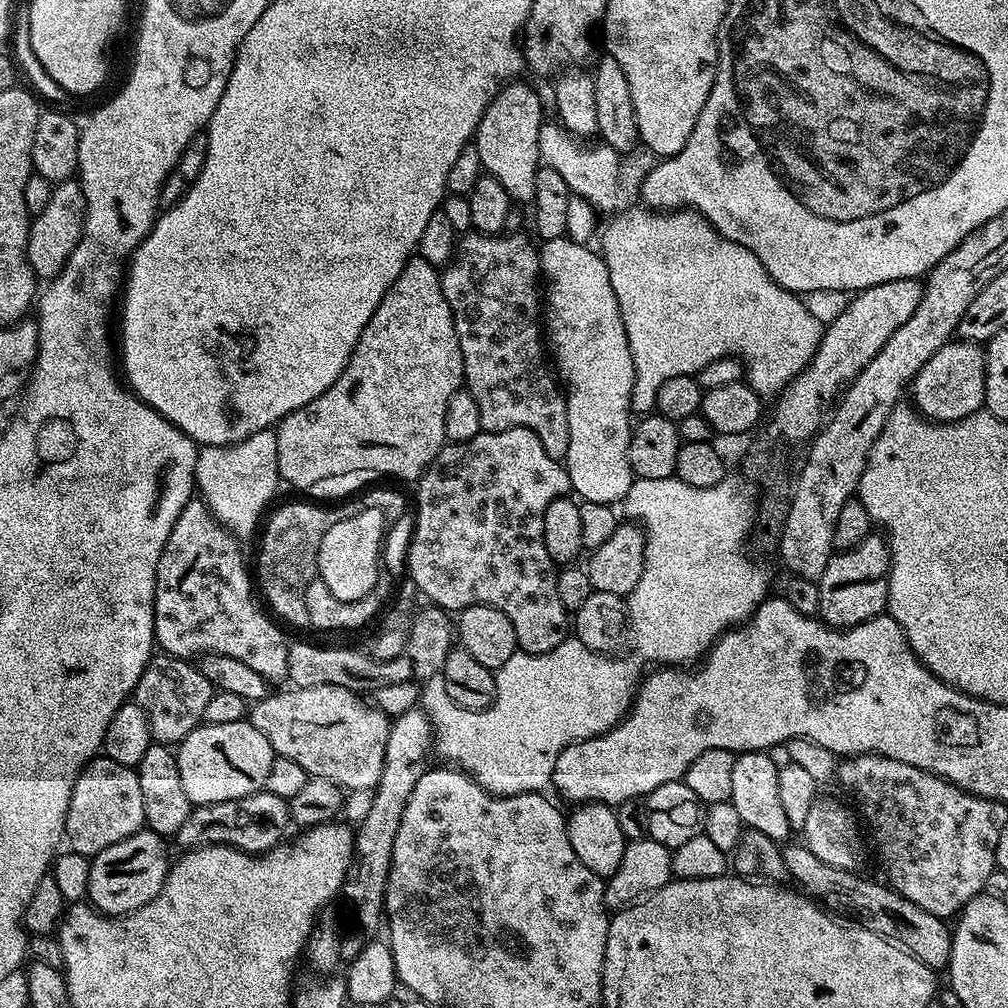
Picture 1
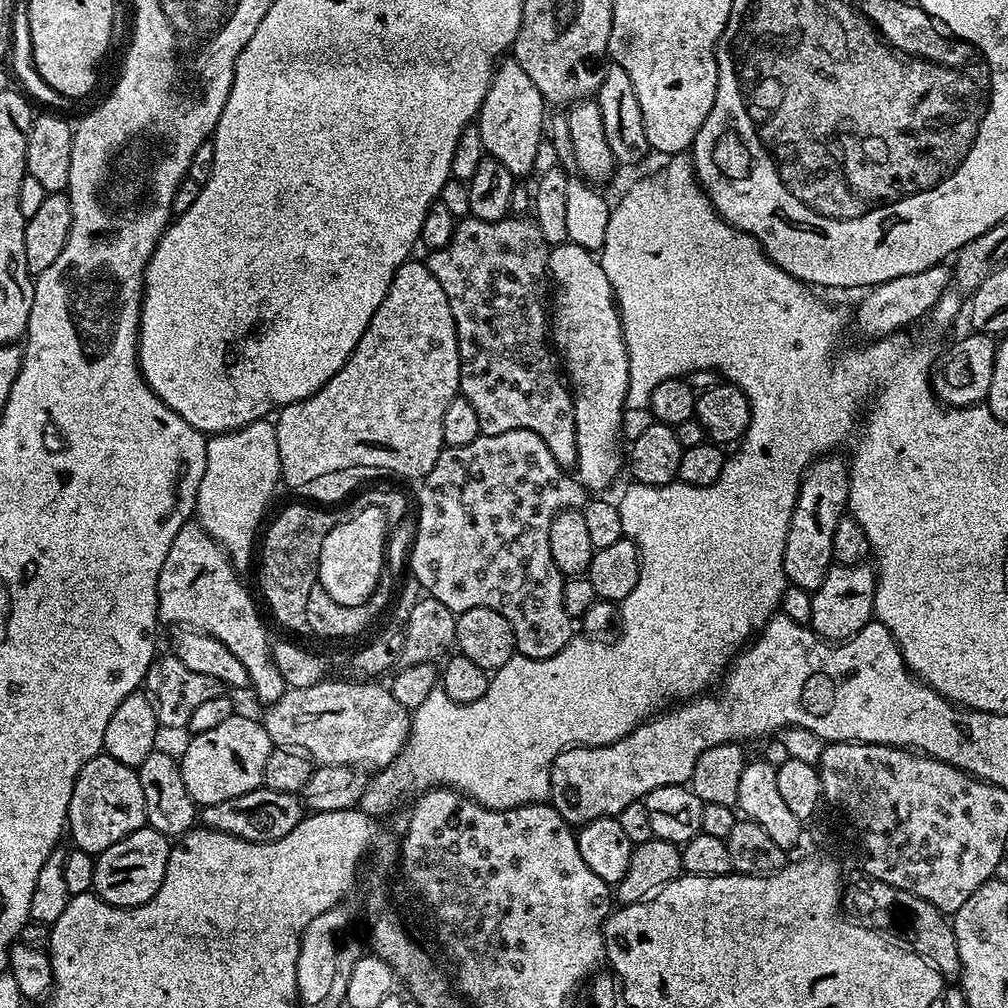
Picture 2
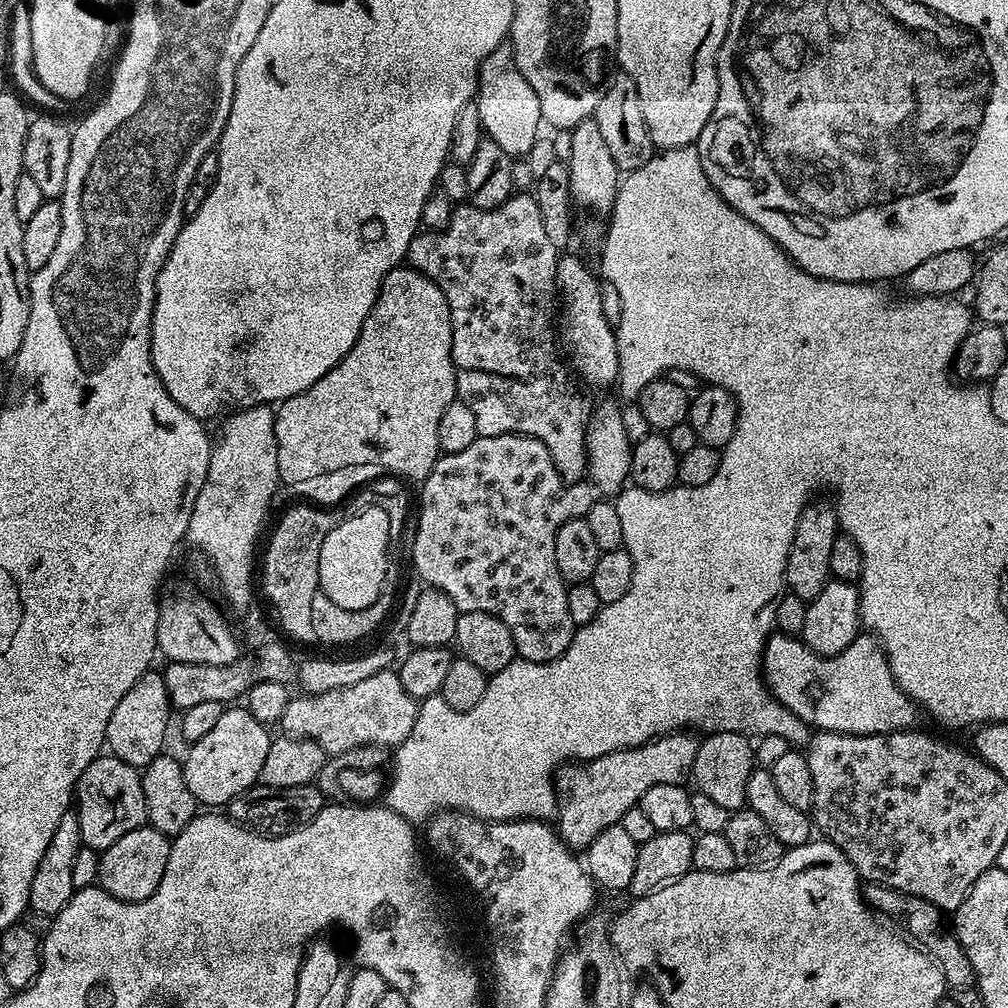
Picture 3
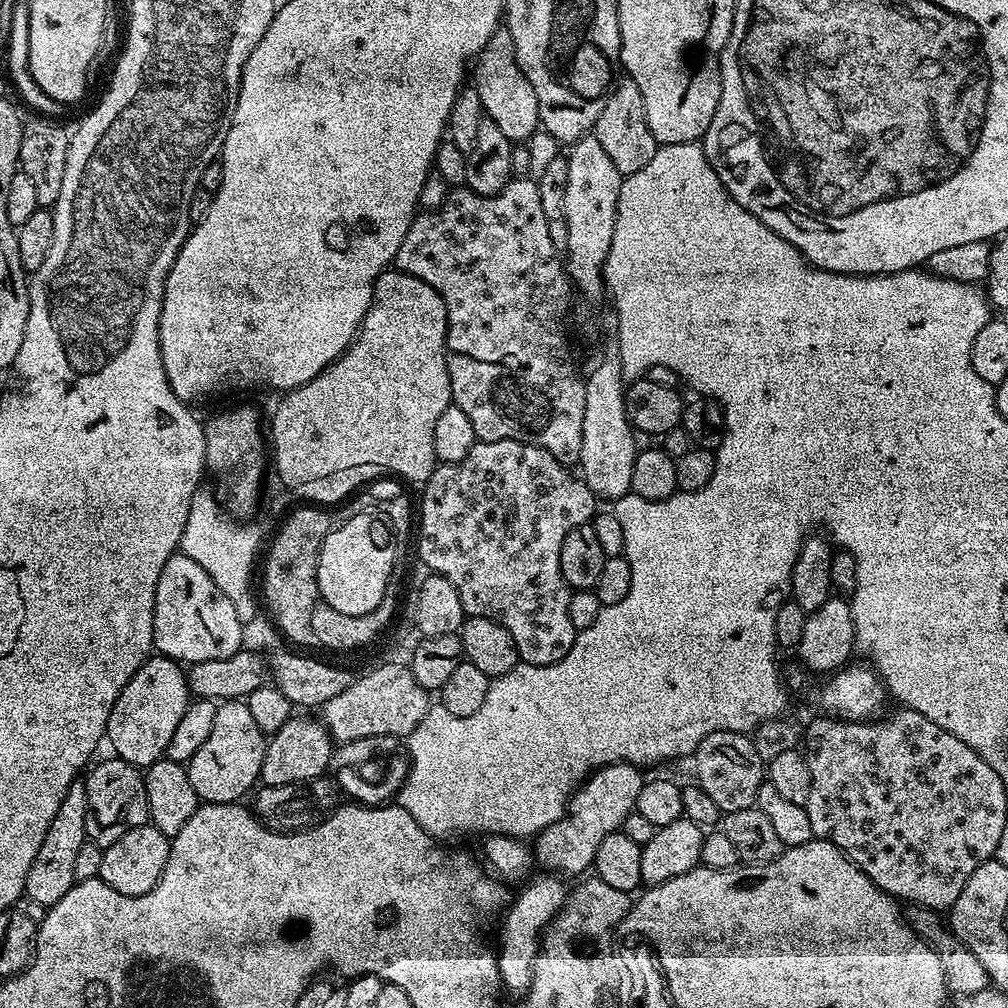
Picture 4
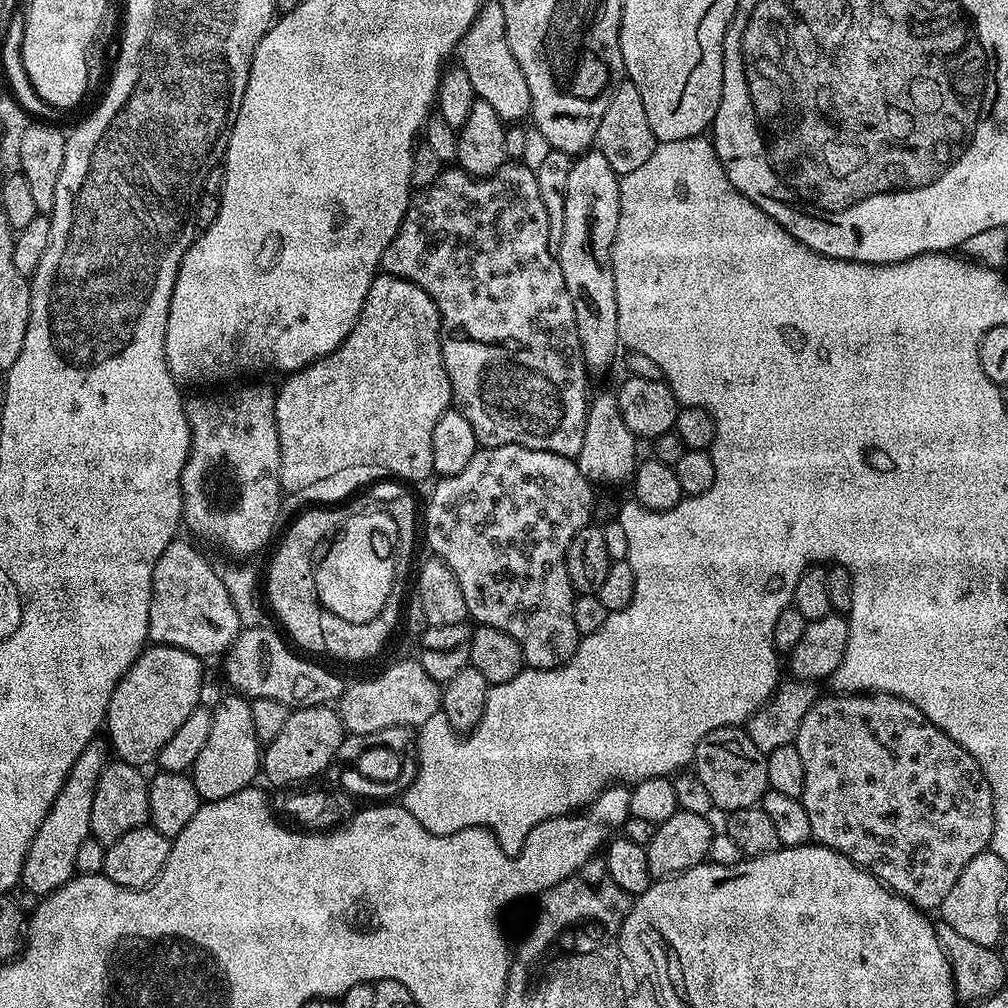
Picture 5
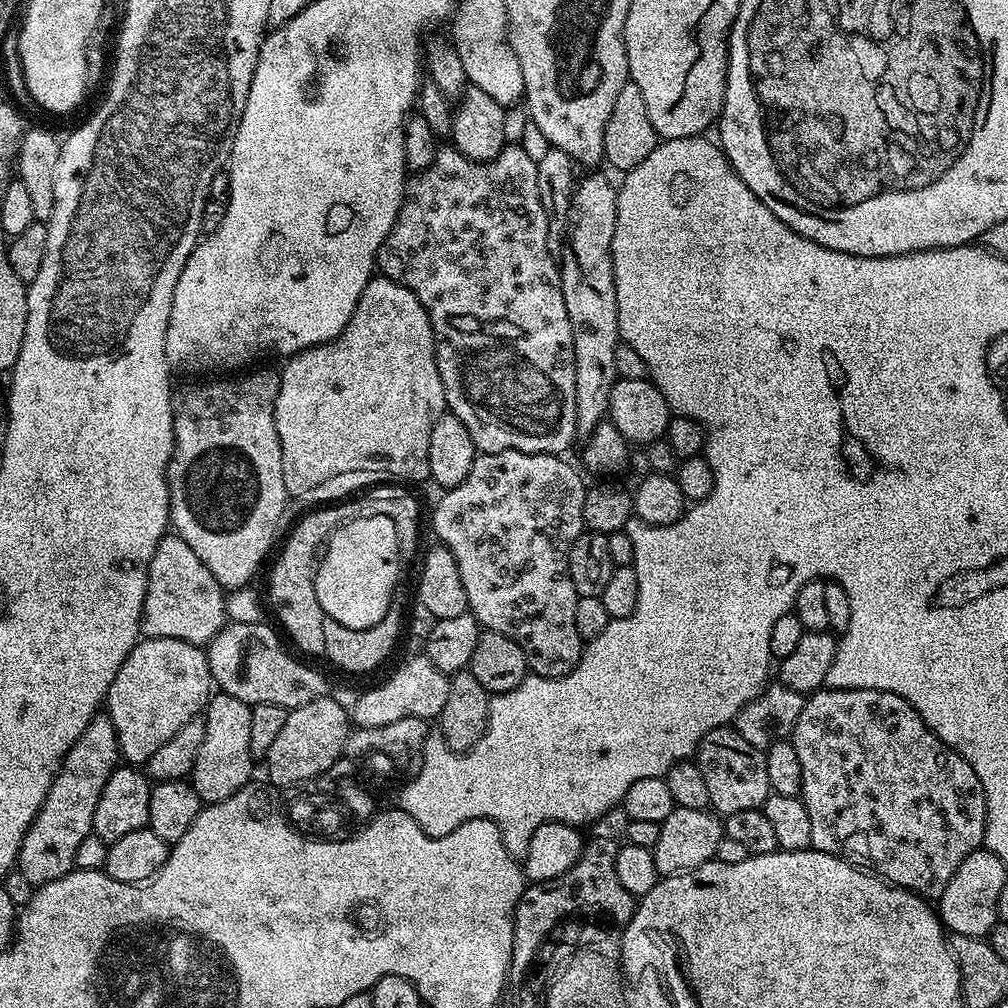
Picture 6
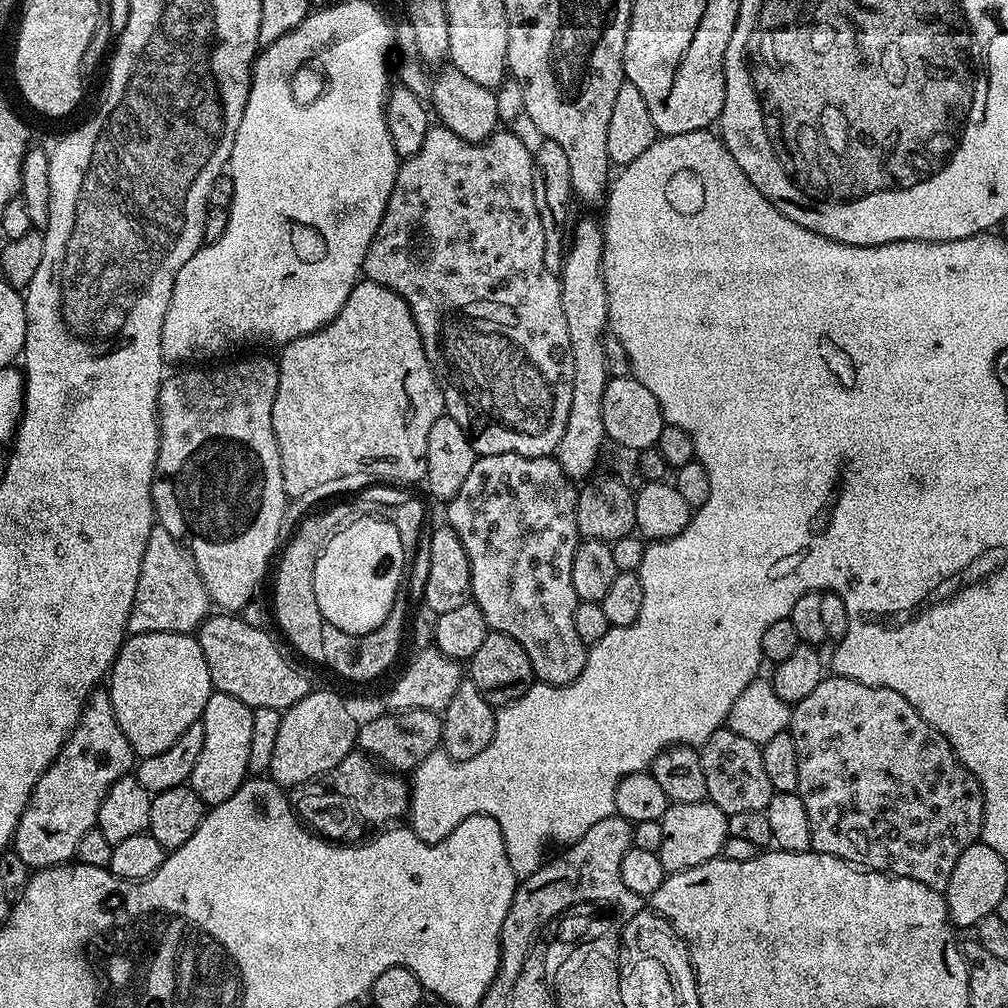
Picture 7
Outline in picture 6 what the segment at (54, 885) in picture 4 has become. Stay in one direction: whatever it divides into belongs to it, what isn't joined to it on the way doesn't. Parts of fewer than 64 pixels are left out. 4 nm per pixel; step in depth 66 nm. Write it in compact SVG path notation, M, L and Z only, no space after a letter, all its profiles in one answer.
M97 714L82 730L82 738L74 742L72 749L60 764L58 774L38 810L32 825L22 838L20 853L16 856L16 868L34 886L54 882L73 871L74 853L82 838L93 835L94 810L98 810L98 798L102 798L102 786L121 763L122 757L112 719Z

